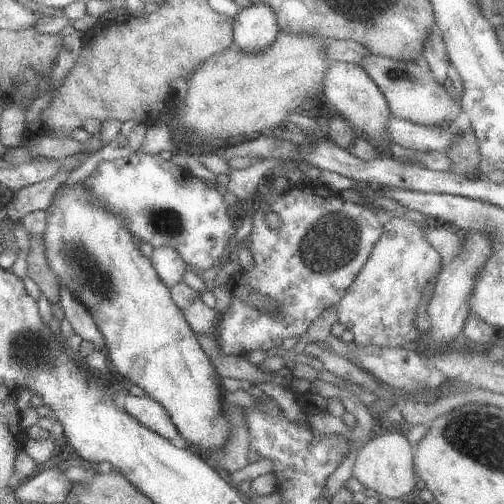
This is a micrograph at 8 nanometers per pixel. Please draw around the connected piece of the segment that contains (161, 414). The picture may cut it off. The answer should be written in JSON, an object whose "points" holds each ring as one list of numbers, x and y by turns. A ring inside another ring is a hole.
{"points":[[126,395,124,411,144,427,172,442,179,442,178,430,166,409,148,396]]}

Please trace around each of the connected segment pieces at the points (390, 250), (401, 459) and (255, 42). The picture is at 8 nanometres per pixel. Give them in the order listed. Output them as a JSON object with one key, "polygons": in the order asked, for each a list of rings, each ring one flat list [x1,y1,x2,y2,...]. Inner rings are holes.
{"polygons":[[[392,218,383,225,382,235,354,283,337,303,338,322,346,326,358,349,403,347,420,332,414,328,416,308,424,287,434,281,442,264,440,254,424,240,423,224]],[[402,429,382,432,381,435,374,436,360,450,352,470,352,478,373,493,379,493,385,500,403,498,419,486,413,470,414,450,414,446,405,438]],[[264,4,241,9,233,20,234,49,248,55,265,52,279,36,274,12]]]}

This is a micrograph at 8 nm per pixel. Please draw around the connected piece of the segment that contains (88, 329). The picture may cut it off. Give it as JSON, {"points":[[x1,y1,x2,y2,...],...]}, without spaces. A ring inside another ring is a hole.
{"points":[[60,287,59,304,64,309,66,320,70,322,72,330,82,340,90,340,96,350,106,351,102,333,98,330,92,314,71,294,68,290]]}

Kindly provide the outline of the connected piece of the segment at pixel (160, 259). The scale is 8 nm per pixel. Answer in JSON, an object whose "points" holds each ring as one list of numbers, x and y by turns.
{"points":[[165,245,154,248,150,261,160,281,167,288,181,282,183,274,188,270,180,254,175,252,174,248,166,247]]}

